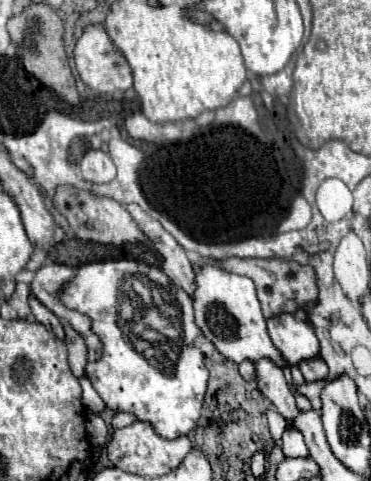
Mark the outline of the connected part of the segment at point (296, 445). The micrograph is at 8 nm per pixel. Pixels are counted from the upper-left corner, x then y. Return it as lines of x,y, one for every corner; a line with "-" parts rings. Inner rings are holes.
284,431
282,453
286,457
308,457
308,447
306,447
300,431

